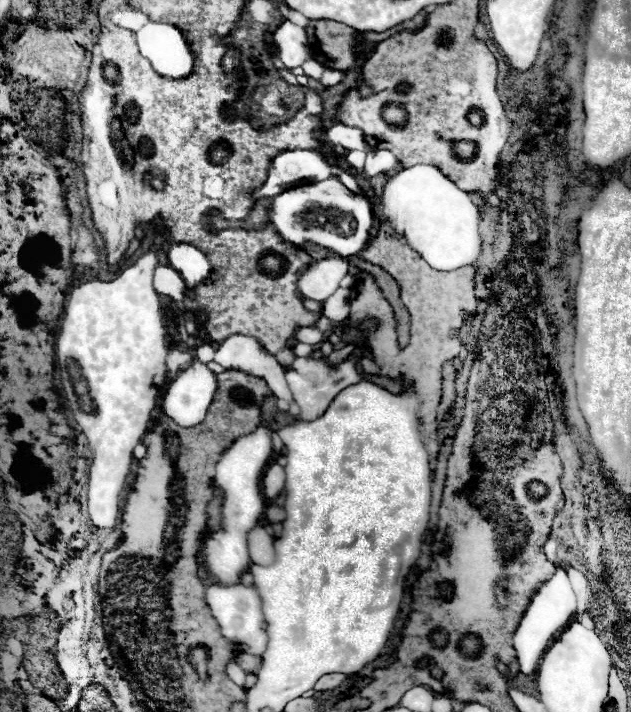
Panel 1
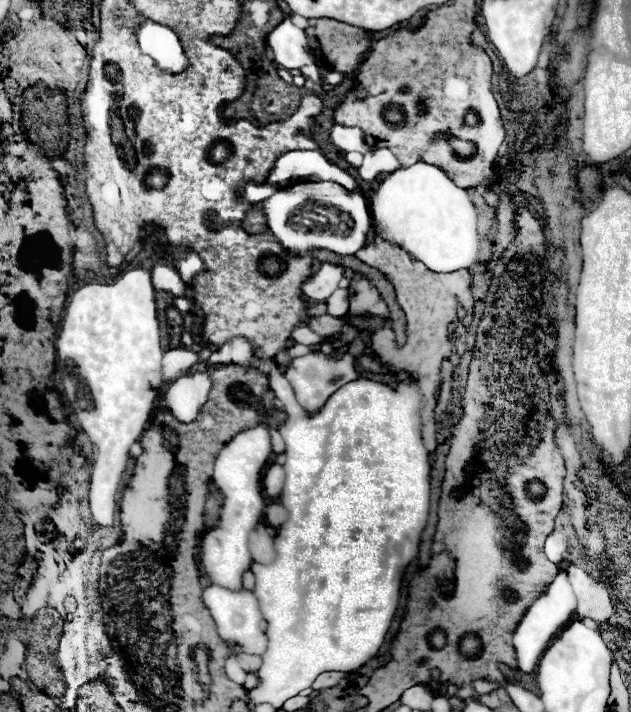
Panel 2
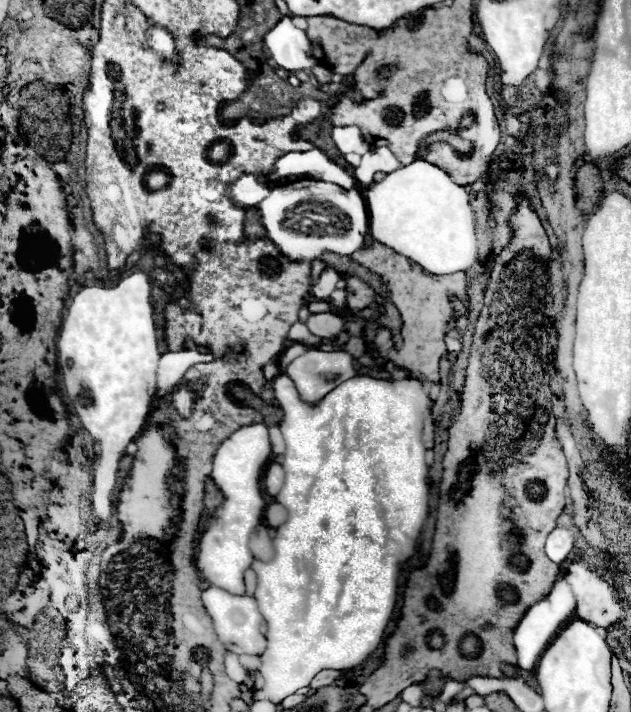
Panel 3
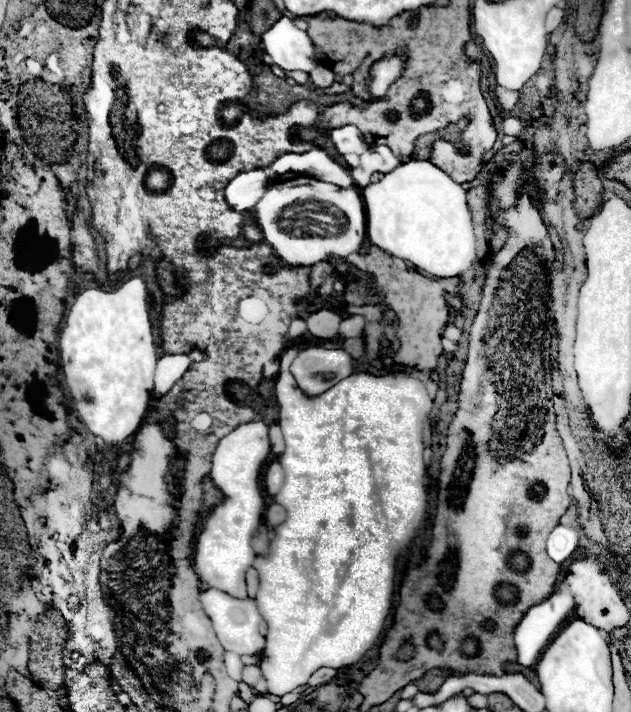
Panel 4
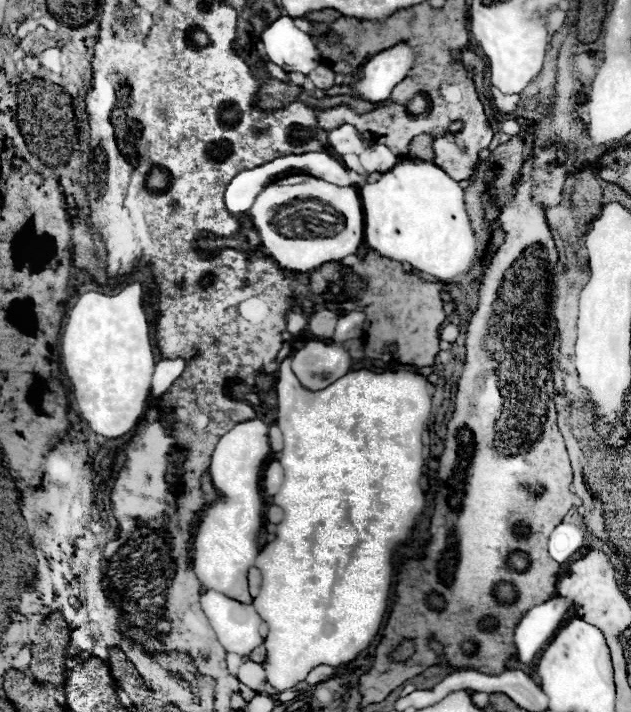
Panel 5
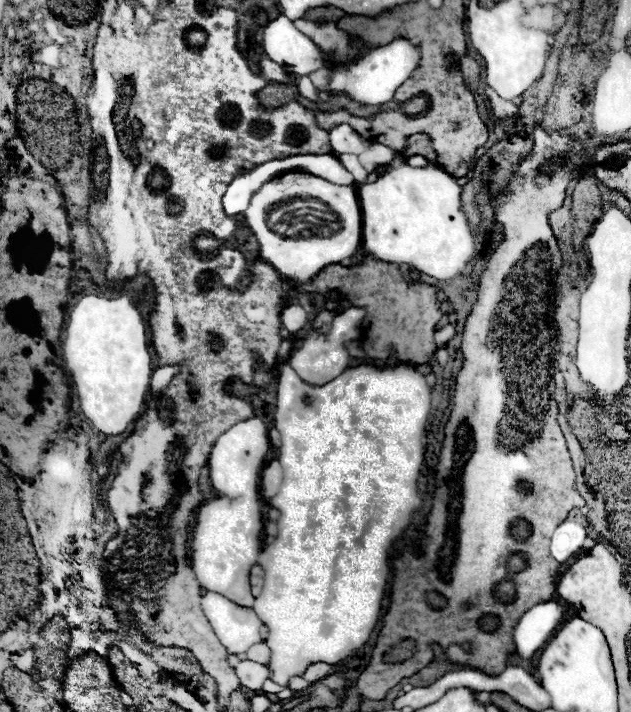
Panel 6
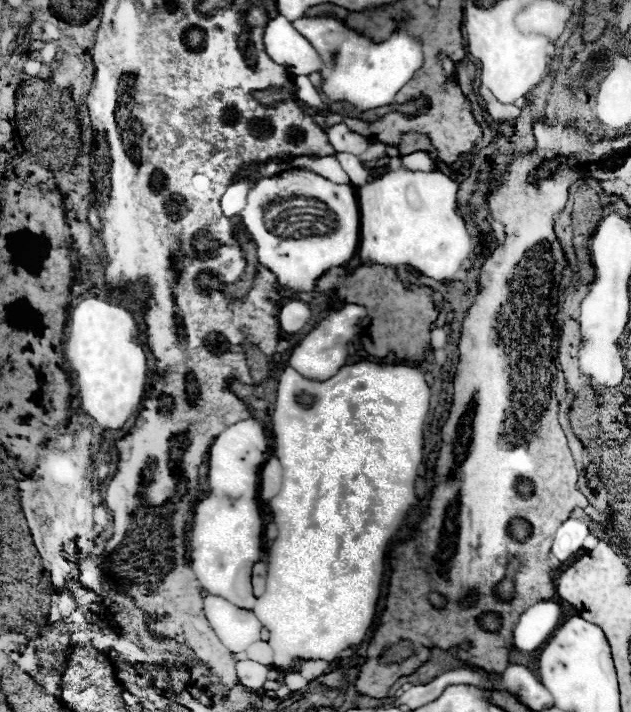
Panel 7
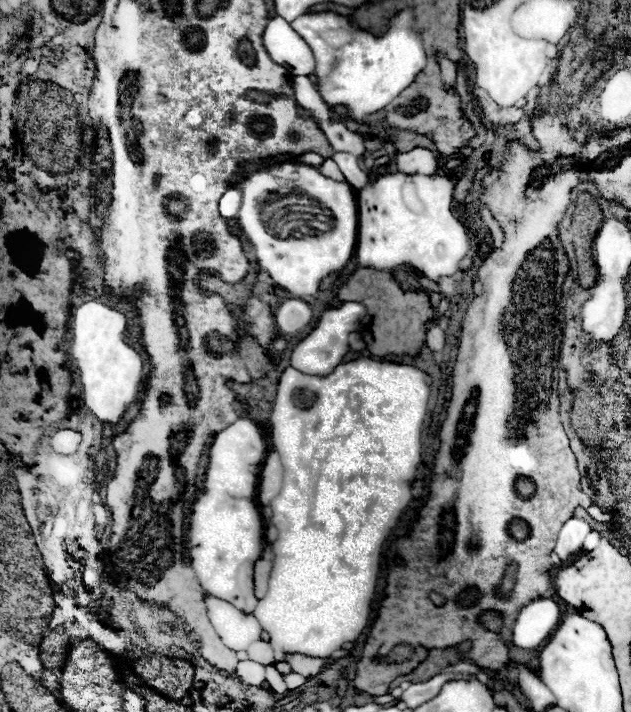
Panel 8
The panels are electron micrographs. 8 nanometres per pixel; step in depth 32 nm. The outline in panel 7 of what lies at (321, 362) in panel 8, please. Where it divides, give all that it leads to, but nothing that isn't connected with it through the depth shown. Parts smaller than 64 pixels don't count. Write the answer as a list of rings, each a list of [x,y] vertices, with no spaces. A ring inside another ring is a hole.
[[[346,304],[342,310],[330,310],[328,318],[314,328],[310,334],[306,334],[300,344],[292,350],[290,354],[290,366],[302,374],[304,378],[310,380],[328,380],[332,378],[342,366],[346,366],[348,362],[348,342],[360,334],[360,322],[366,316],[366,308],[364,306],[354,306],[354,304]]]

